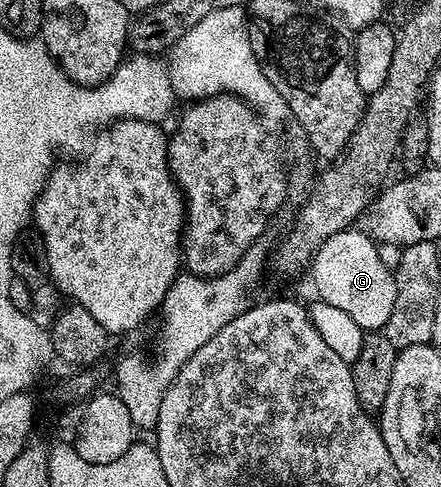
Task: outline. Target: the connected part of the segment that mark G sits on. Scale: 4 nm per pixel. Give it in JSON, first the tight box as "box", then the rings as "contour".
{"box":[309,226,396,330],"contour":[[[352,226],[325,238],[321,250],[311,261],[309,276],[315,279],[318,299],[345,310],[357,326],[365,330],[381,330],[393,314],[396,298],[395,274],[392,265],[383,261],[380,245],[366,232]]]}

